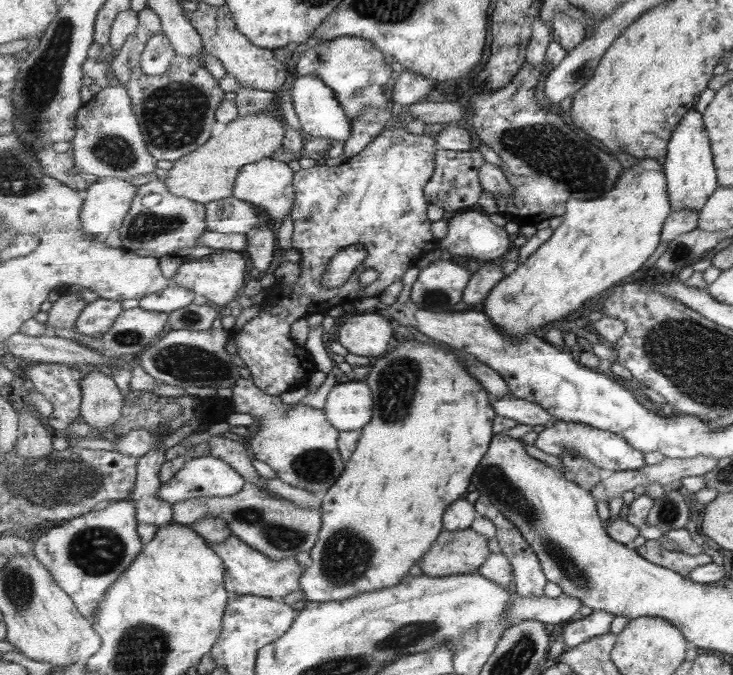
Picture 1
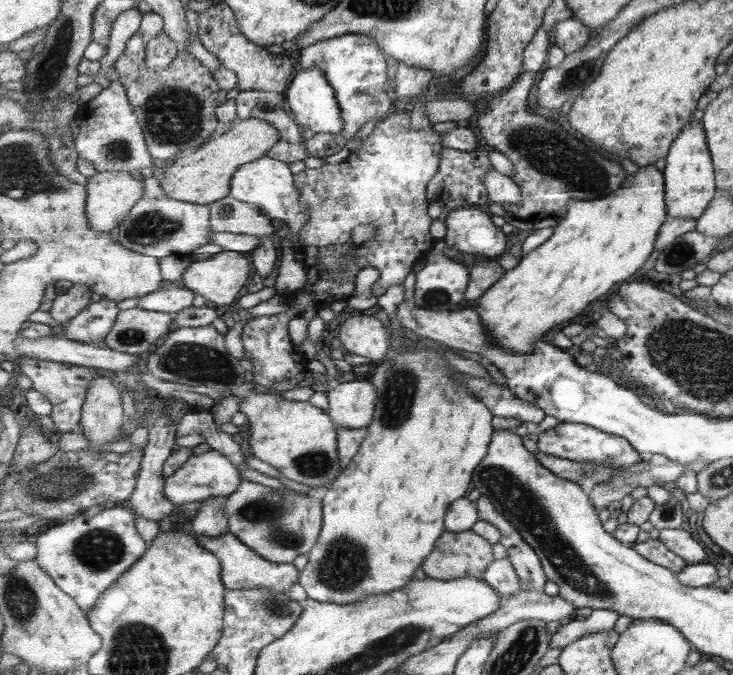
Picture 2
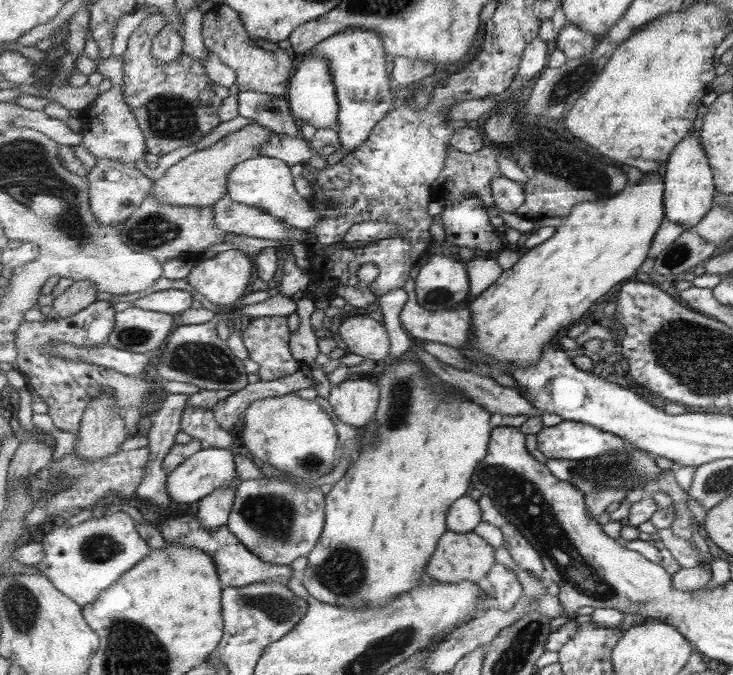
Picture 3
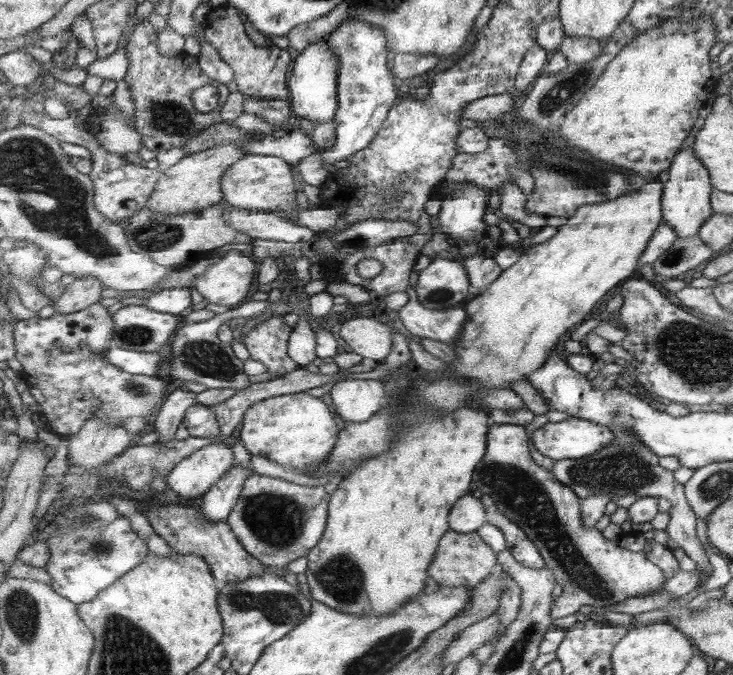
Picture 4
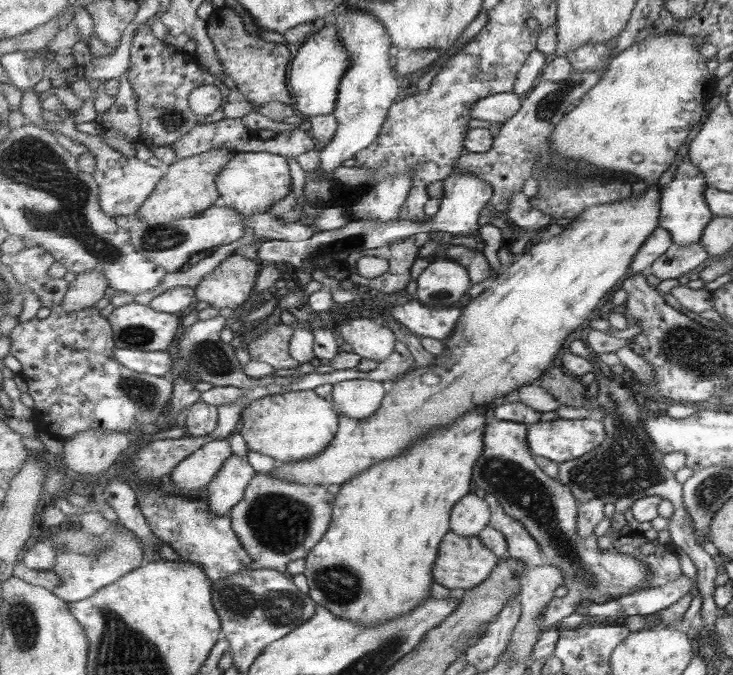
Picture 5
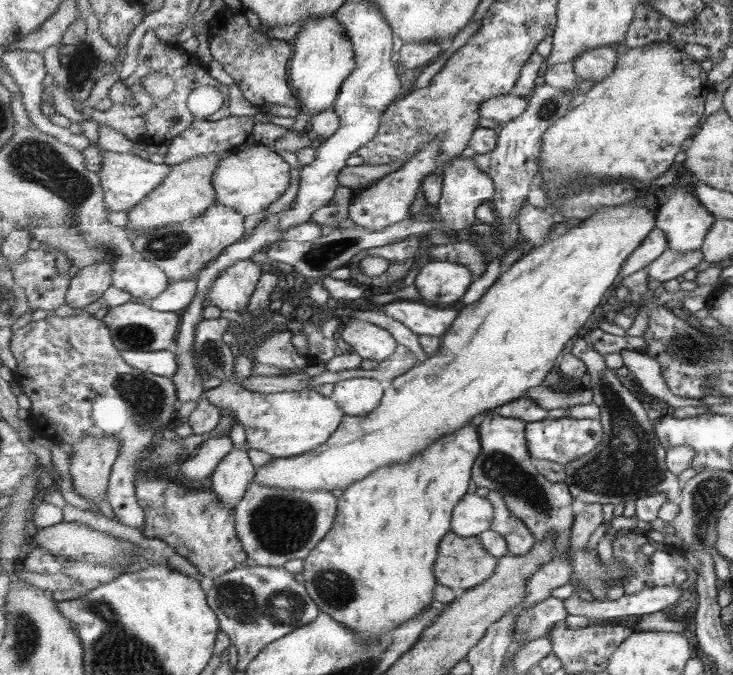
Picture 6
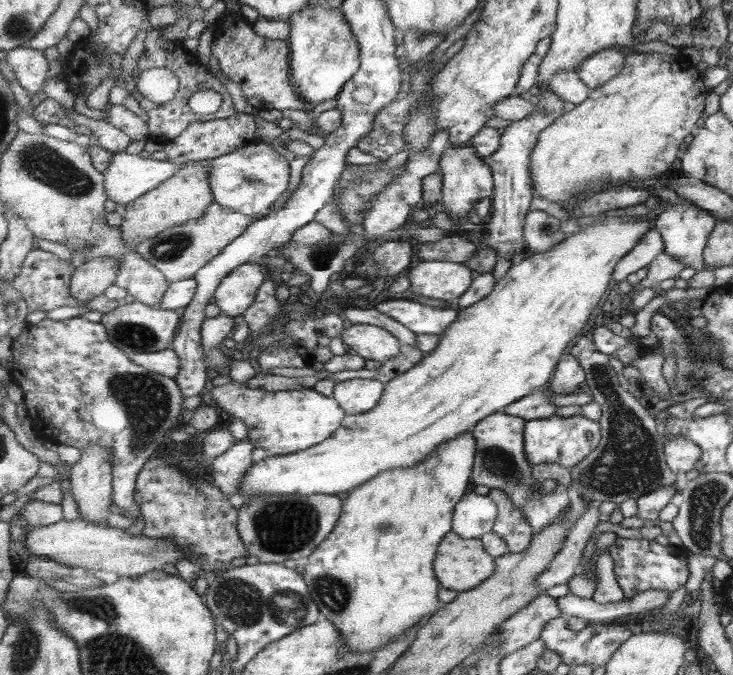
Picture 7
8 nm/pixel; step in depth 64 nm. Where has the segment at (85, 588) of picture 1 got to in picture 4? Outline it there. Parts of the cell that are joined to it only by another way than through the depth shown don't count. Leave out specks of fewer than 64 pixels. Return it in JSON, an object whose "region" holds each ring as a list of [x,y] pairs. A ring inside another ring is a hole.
{"region":[[[118,516],[111,522],[101,520],[103,524],[99,529],[89,527],[89,524],[82,522],[73,526],[71,532],[63,532],[47,539],[49,548],[51,548],[50,560],[47,564],[46,570],[53,578],[53,590],[62,594],[63,597],[71,599],[76,605],[85,602],[96,600],[99,593],[107,590],[111,585],[114,585],[122,576],[126,576],[131,572],[131,569],[141,566],[143,562],[151,555],[150,547],[147,546],[145,539],[141,538],[130,526],[130,522]]]}

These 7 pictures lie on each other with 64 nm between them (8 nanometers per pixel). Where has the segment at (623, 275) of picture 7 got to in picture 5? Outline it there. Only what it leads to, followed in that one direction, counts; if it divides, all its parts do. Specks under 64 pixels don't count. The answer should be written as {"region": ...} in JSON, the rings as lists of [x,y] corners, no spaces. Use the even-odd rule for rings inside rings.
{"region":[[[659,225],[658,229],[647,238],[646,245],[639,250],[639,254],[635,256],[633,264],[631,264],[630,277],[638,273],[644,273],[653,263],[671,248],[674,244],[673,235],[671,231],[661,227]]]}

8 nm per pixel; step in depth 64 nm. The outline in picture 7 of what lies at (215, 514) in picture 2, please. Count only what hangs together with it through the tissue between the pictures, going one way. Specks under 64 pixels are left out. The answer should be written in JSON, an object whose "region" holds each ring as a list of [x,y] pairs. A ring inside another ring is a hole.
{"region":[[[247,435],[225,454],[213,460],[211,470],[213,484],[221,488],[221,492],[230,498],[235,508],[239,508],[245,502],[241,493],[241,480],[249,466],[253,466],[253,450],[255,444]]]}

